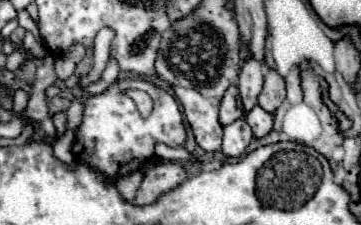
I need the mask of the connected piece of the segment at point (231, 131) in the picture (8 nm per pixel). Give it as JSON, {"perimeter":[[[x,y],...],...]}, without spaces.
{"perimeter":[[[241,118],[241,120],[235,120],[233,124],[225,126],[223,130],[223,146],[221,146],[221,152],[229,158],[237,158],[245,152],[245,148],[249,146],[249,142],[253,140],[253,134],[251,134],[251,126]]]}

